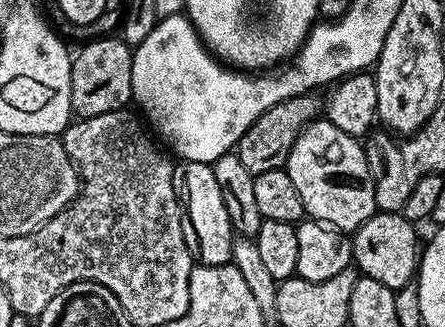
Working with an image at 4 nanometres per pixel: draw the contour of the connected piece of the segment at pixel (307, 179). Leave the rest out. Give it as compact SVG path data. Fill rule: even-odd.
M320 117L305 127L288 154L286 170L302 197L305 212L315 222L355 233L371 215L377 214L374 181L361 140L342 133L338 125Z

